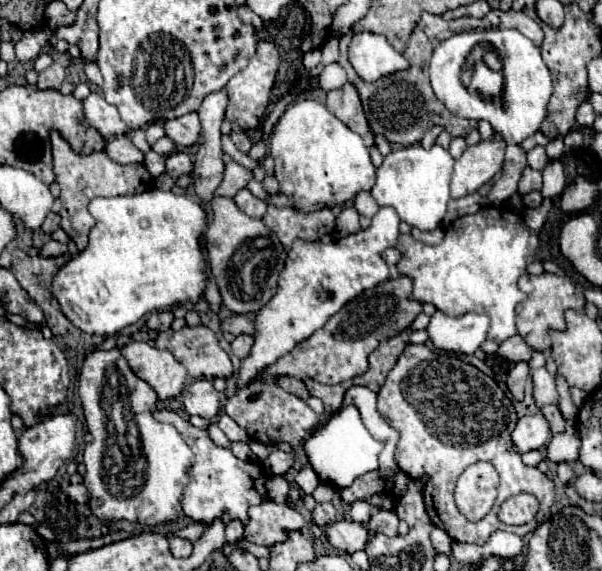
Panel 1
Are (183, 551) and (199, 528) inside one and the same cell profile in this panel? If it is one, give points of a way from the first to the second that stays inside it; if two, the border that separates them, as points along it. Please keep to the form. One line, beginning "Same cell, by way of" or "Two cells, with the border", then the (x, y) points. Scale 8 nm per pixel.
Two cells, with the border (169, 539), (174, 538), (174, 536), (178, 536), (179, 538), (185, 538), (185, 540), (190, 540), (193, 544)

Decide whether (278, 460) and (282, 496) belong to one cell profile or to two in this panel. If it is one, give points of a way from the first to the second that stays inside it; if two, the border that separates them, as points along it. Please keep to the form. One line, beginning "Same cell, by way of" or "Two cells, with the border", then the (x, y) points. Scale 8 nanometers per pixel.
Two cells, with the border (268, 476), (278, 474), (288, 476)

